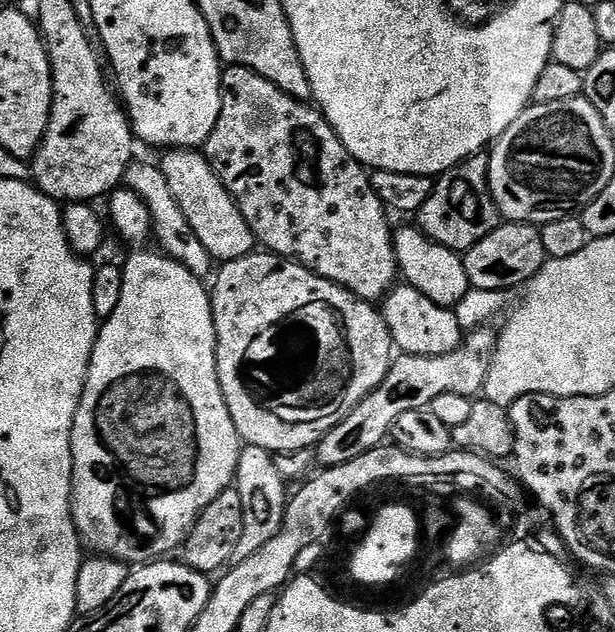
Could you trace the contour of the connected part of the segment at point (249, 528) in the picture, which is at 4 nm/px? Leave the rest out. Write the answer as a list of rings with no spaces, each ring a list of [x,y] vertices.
[[[251,446],[241,447],[238,466],[236,467],[236,479],[234,486],[238,494],[242,494],[242,538],[238,538],[238,546],[234,546],[234,554],[231,558],[232,564],[242,562],[250,558],[250,554],[255,554],[274,538],[274,534],[280,532],[282,518],[284,517],[284,507],[288,505],[290,499],[289,489],[282,474],[278,474],[273,453],[264,448],[254,448]]]

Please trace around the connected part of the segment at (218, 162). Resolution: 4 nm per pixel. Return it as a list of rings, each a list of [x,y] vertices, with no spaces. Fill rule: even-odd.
[[[225,67],[222,72],[220,117],[202,151],[204,157],[210,162],[214,174],[218,174],[222,186],[226,186],[226,190],[234,198],[238,210],[242,210],[242,218],[246,218],[250,230],[256,236],[256,243],[261,249],[277,256],[283,256],[285,260],[295,260],[303,268],[309,268],[314,274],[342,286],[347,292],[352,292],[359,300],[380,302],[392,291],[398,280],[398,269],[396,267],[396,251],[392,245],[394,228],[393,225],[388,225],[389,213],[378,198],[378,194],[374,194],[372,181],[364,165],[357,162],[346,150],[344,143],[336,137],[336,131],[324,119],[323,112],[317,110],[311,103],[295,100],[293,96],[286,94],[278,86],[274,86],[274,82],[262,78],[257,72],[251,72],[249,68]]]

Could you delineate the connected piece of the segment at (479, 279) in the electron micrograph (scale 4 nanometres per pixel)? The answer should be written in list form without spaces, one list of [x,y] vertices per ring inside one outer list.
[[[501,223],[482,242],[463,253],[462,259],[466,266],[468,283],[472,288],[503,294],[507,288],[527,285],[534,279],[538,270],[546,263],[546,255],[542,244],[541,229],[535,224]]]

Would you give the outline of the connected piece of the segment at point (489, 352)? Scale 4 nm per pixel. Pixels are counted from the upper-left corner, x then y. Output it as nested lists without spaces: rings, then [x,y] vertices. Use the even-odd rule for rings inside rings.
[[[488,326],[473,327],[461,339],[460,345],[454,350],[450,350],[450,354],[442,354],[441,356],[397,355],[392,361],[386,378],[382,378],[380,385],[370,394],[366,394],[366,398],[362,398],[362,402],[358,402],[358,406],[354,406],[354,410],[350,410],[350,414],[346,414],[346,418],[342,418],[342,422],[338,422],[338,426],[334,426],[334,430],[330,430],[320,439],[319,444],[315,445],[315,459],[321,460],[319,463],[323,467],[333,468],[342,462],[350,462],[354,458],[358,458],[358,454],[366,454],[370,450],[381,447],[385,443],[386,437],[391,433],[394,422],[398,422],[398,418],[402,418],[402,414],[406,414],[406,410],[428,408],[434,402],[434,398],[438,398],[438,394],[462,394],[469,398],[479,397],[483,393],[484,383],[490,374],[490,362],[494,362],[494,354],[496,353],[498,336],[495,331],[492,333],[490,329],[491,327]]]

